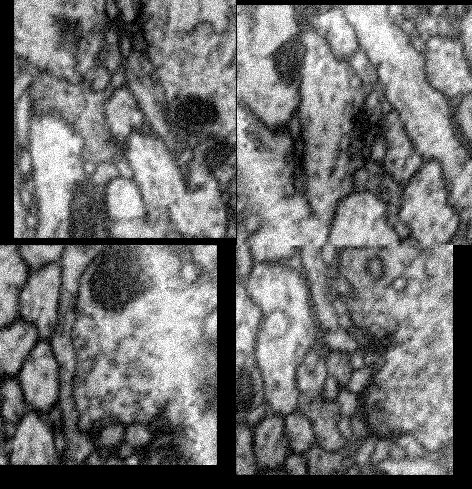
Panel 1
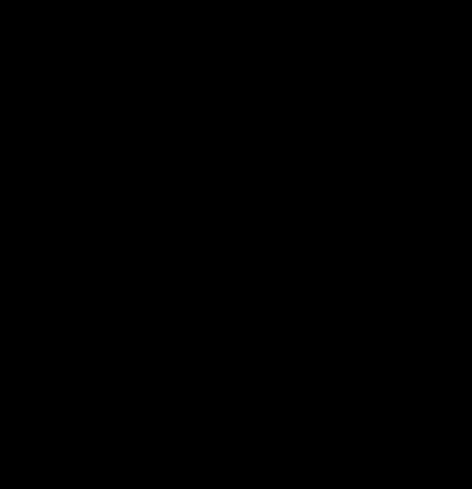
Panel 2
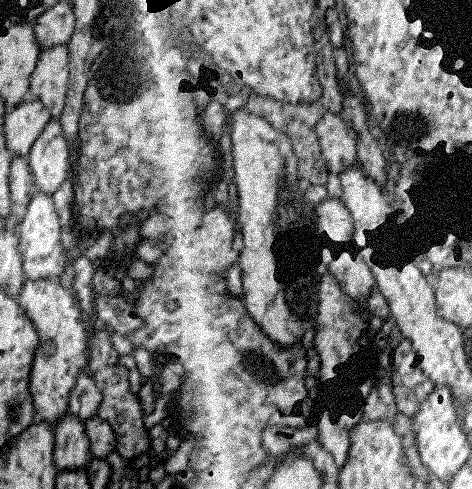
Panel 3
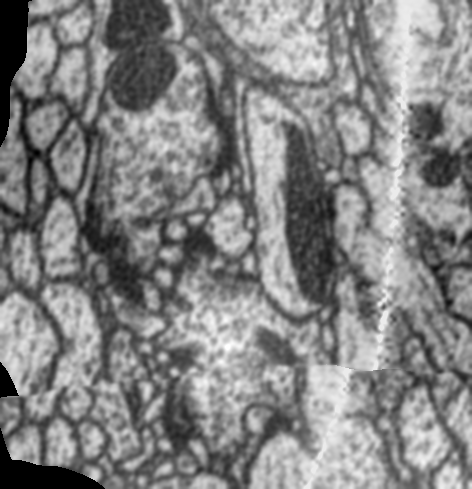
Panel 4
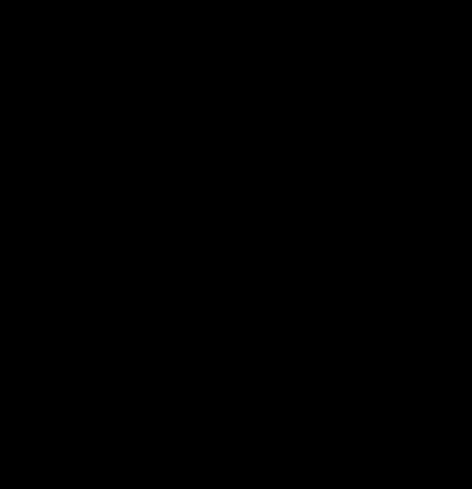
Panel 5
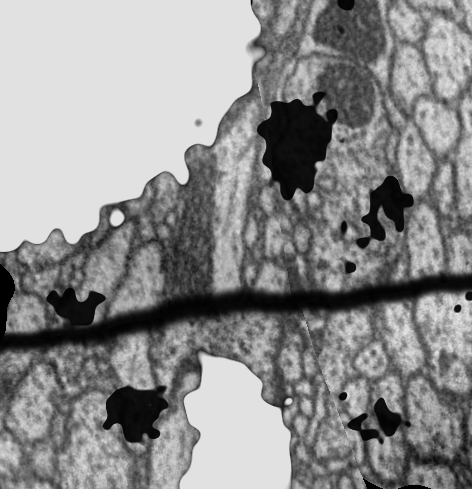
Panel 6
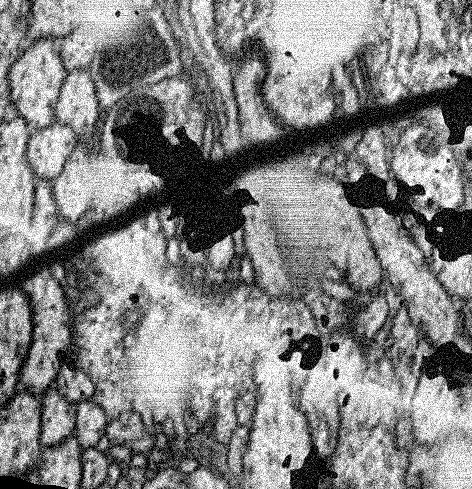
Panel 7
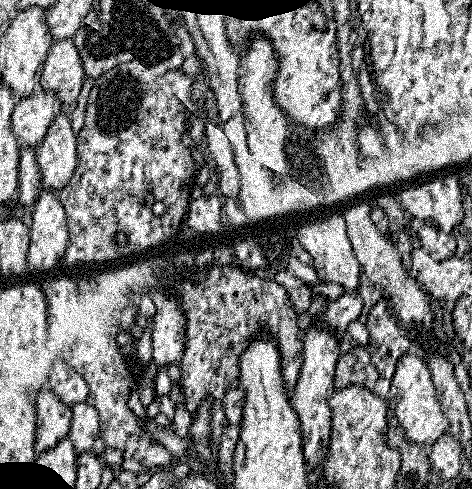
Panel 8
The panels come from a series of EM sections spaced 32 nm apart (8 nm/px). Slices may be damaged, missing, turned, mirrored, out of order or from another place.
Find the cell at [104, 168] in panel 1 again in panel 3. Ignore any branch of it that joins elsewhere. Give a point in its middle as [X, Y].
[315, 194]

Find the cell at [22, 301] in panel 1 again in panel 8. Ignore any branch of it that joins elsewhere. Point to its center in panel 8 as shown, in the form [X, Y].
[62, 71]

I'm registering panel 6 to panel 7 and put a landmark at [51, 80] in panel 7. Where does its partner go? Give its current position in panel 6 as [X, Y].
[433, 49]

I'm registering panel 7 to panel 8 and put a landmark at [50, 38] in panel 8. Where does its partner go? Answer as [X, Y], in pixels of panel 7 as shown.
[65, 64]

